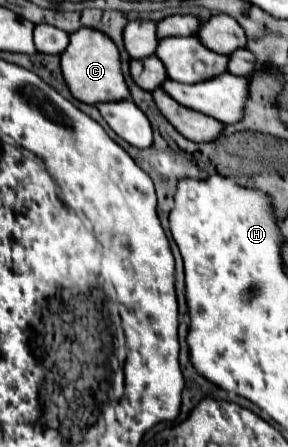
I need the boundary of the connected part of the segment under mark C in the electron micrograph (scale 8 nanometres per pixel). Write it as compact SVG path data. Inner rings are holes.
M81 28L69 36L69 46L61 54L61 70L71 94L85 104L119 102L131 98L129 86L121 70L121 56L115 42L101 30Z

